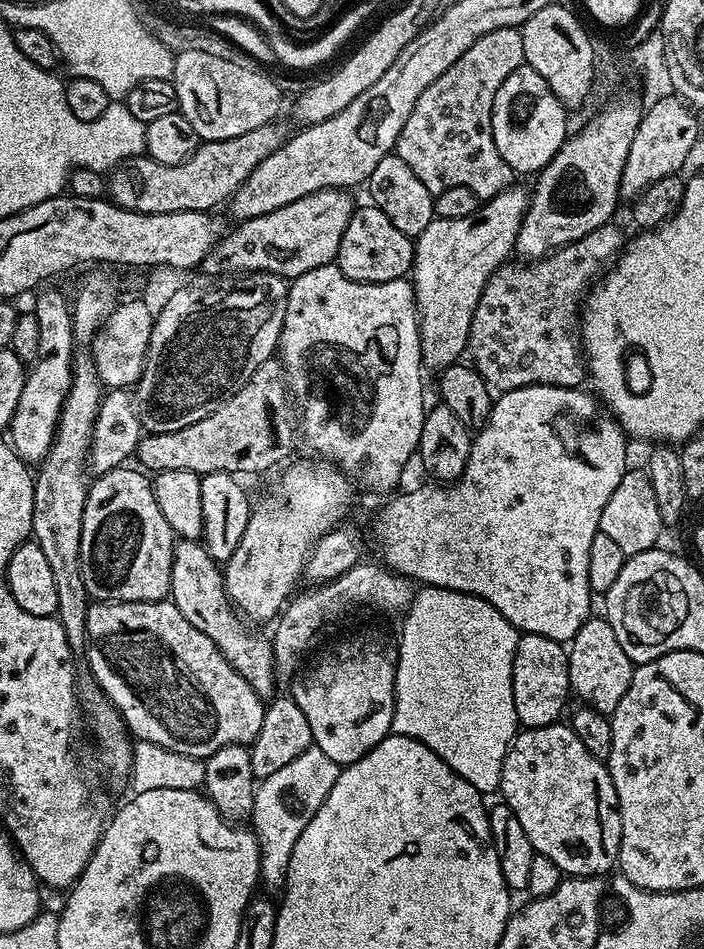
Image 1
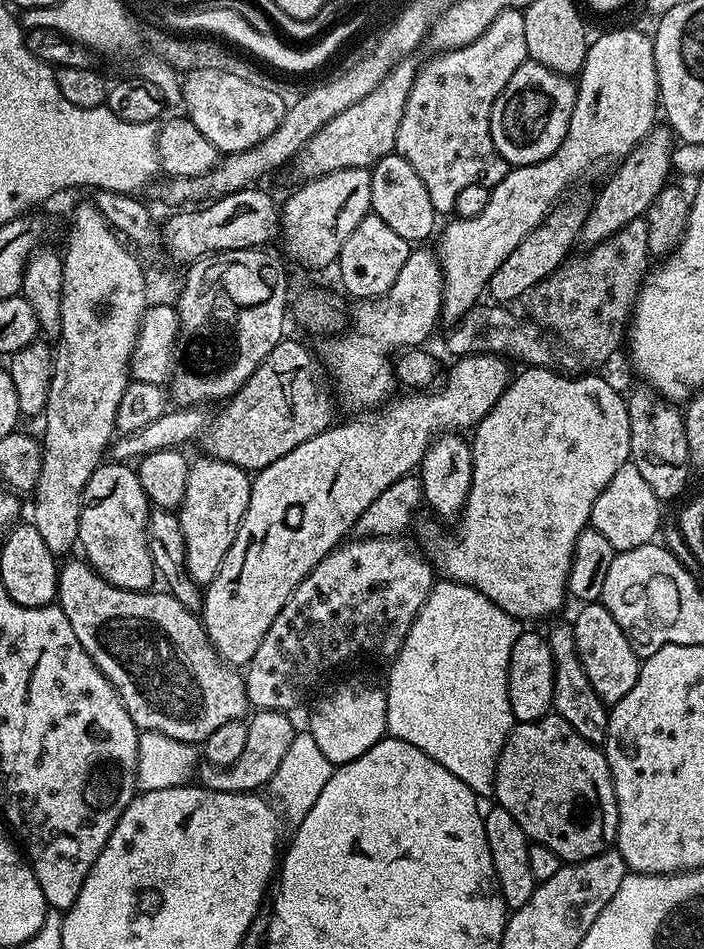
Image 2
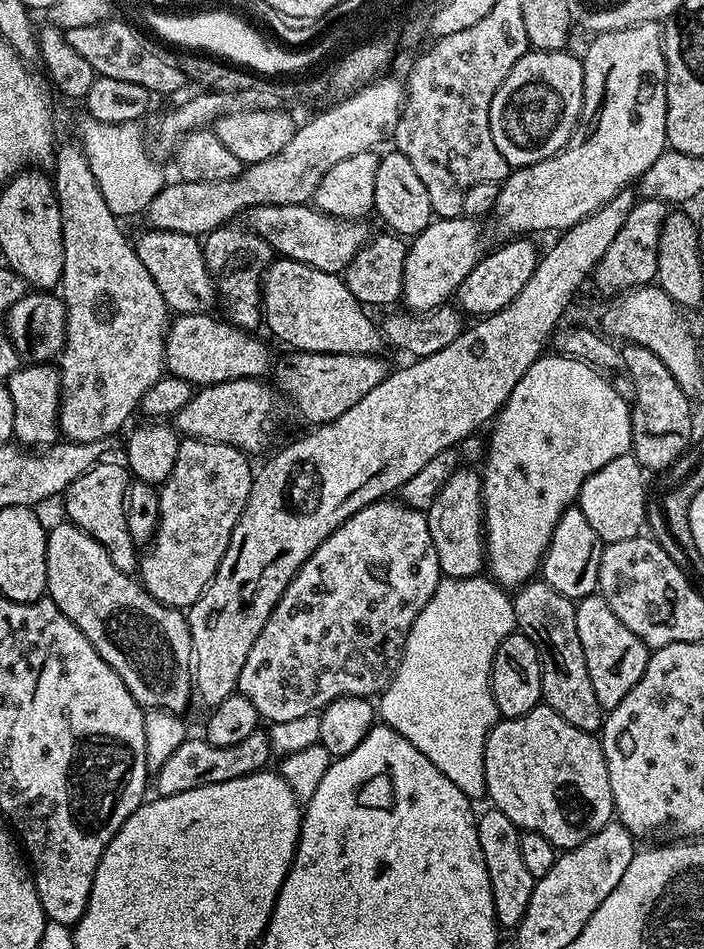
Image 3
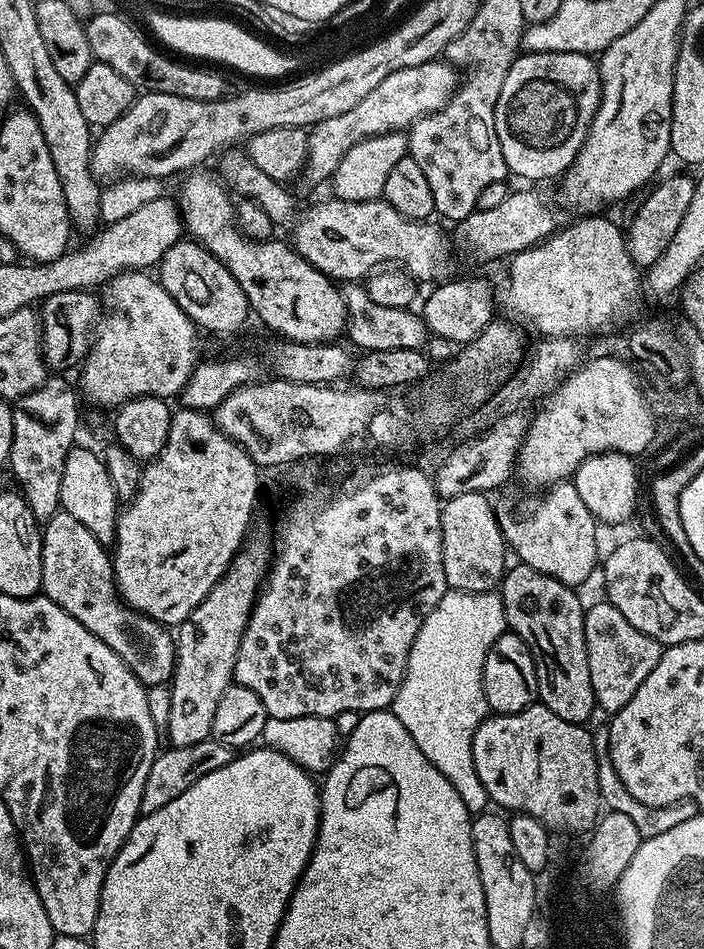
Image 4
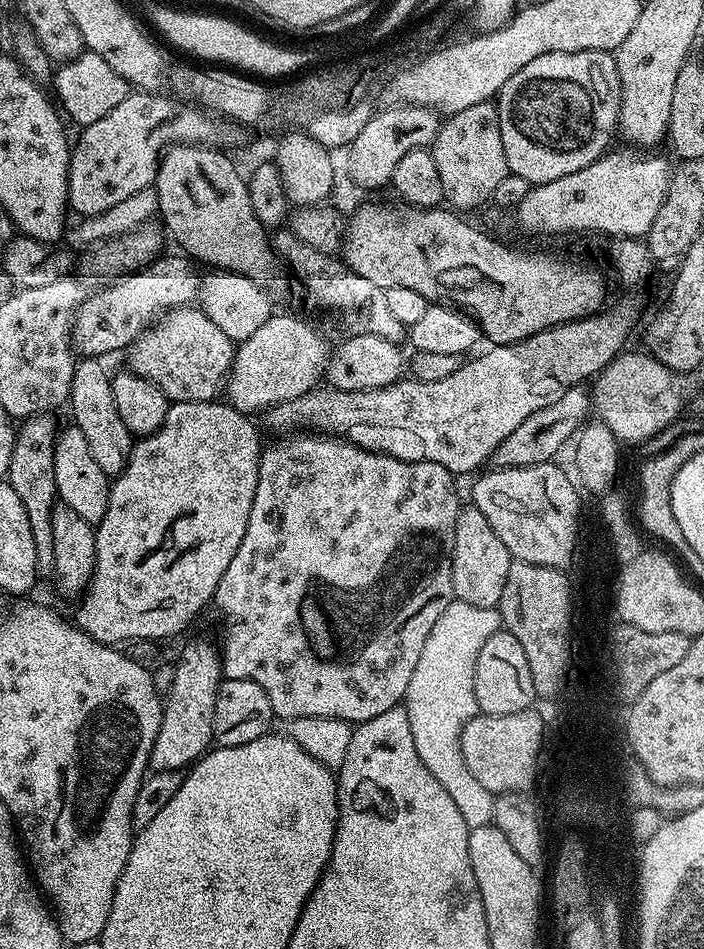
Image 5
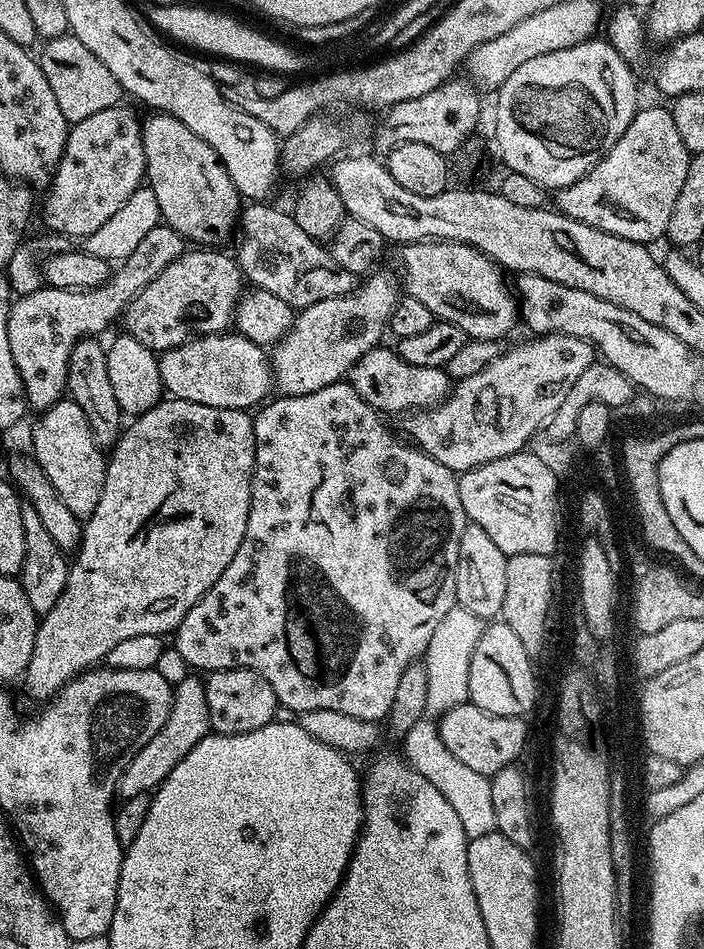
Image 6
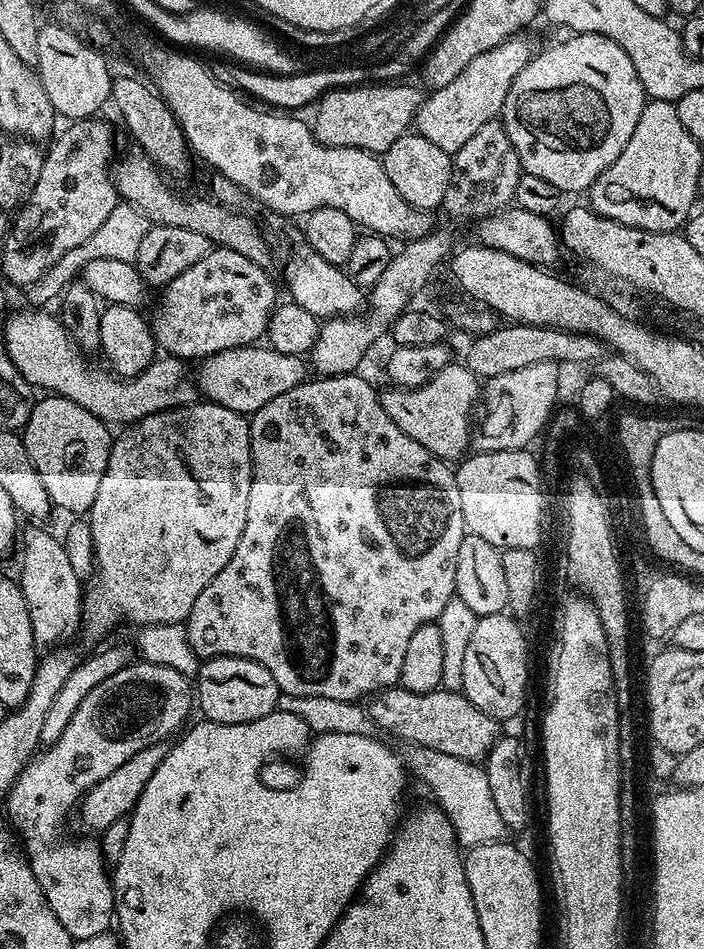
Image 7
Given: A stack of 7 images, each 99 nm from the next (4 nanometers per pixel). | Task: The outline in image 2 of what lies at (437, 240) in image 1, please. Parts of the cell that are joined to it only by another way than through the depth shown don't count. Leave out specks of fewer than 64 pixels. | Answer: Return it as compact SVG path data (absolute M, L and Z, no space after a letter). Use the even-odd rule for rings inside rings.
M616 28L613 32L604 32L597 40L593 39L588 45L588 53L584 59L584 65L580 68L578 73L578 87L576 89L576 101L574 102L574 114L570 114L570 126L566 130L566 138L562 138L562 146L558 146L558 150L554 150L554 154L550 154L550 158L542 158L542 162L534 162L533 164L522 164L513 167L507 174L506 178L502 178L502 182L491 185L490 188L490 202L486 202L486 210L482 210L482 214L478 214L478 218L466 218L461 220L459 218L453 219L453 224L448 224L439 233L440 241L434 245L436 259L440 262L440 272L444 275L444 289L442 290L442 302L440 303L441 317L448 322L457 322L464 318L468 311L476 304L481 303L482 297L485 295L486 289L494 270L498 270L498 266L502 266L502 262L506 262L506 258L510 258L510 254L518 246L518 242L522 242L522 238L526 238L526 234L538 227L541 222L548 216L561 199L559 197L567 190L571 184L576 184L584 175L587 174L591 168L599 166L603 160L612 160L611 162L619 162L624 157L629 156L630 153L640 145L644 139L647 138L649 132L652 131L654 125L658 120L658 105L660 103L660 87L658 86L658 74L656 73L656 63L654 62L654 50L652 49L653 37L648 36L644 32L639 32L636 28Z

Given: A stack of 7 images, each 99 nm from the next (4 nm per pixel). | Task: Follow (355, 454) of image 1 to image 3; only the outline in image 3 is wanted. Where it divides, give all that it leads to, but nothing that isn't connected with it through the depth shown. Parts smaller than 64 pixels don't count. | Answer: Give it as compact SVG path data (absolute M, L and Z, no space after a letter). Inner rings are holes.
M463 215L449 220L433 219L417 236L411 237L407 245L404 267L404 295L402 304L413 313L428 313L447 305L455 297L460 284L474 270L479 260L484 259L484 232L477 221Z

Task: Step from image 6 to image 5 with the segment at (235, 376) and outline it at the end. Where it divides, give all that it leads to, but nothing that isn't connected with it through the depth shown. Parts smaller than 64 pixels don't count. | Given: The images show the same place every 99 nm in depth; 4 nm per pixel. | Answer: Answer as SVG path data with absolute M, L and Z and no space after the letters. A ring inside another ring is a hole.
M185 306L172 308L169 312L163 313L128 345L127 367L139 376L154 382L154 386L158 386L168 395L169 401L216 400L219 392L221 395L228 379L228 372L232 368L233 351L234 342L222 332L221 327L216 326L199 307Z

